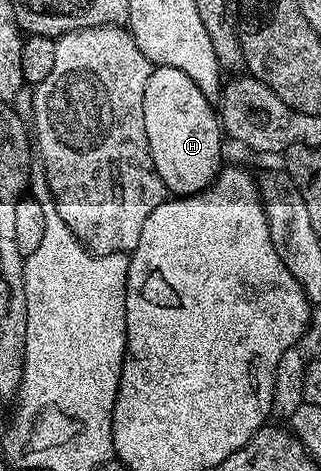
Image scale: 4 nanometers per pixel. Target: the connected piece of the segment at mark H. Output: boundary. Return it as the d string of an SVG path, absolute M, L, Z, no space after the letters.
M154 66L151 77L147 77L143 129L147 129L151 161L170 196L198 195L216 179L223 166L223 128L218 112L195 82L179 69Z

